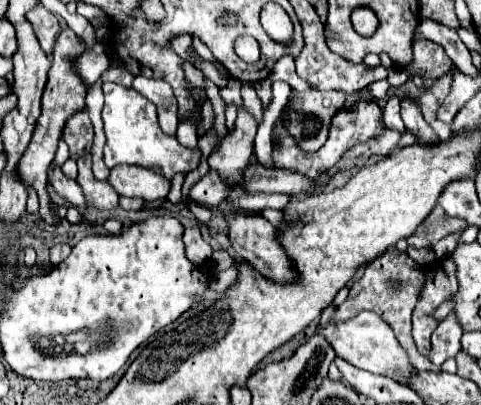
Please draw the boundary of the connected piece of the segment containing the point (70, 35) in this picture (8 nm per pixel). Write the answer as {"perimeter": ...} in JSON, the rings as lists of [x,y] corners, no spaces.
{"perimeter":[[[62,29],[56,43],[54,43],[54,51],[52,51],[52,67],[48,71],[48,83],[46,83],[46,93],[42,97],[42,115],[36,123],[34,129],[34,137],[30,141],[30,147],[26,149],[24,157],[18,163],[18,175],[20,179],[28,185],[34,187],[38,191],[38,195],[46,193],[46,183],[48,183],[48,167],[54,161],[56,149],[58,149],[58,141],[64,129],[64,123],[70,115],[74,115],[76,111],[84,109],[84,97],[86,97],[86,87],[80,81],[80,77],[74,73],[70,59],[74,59],[78,53],[84,51],[84,41],[76,37],[76,33],[72,29]]]}

